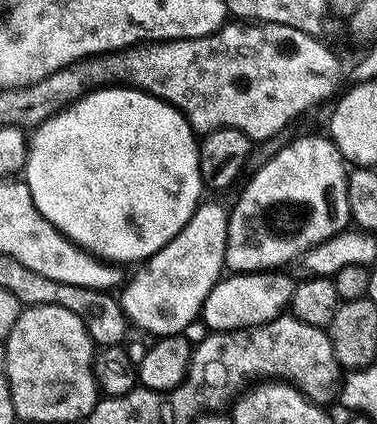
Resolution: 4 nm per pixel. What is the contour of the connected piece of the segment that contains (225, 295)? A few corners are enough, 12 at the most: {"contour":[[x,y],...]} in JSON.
{"contour":[[282,272],[229,273],[200,309],[209,331],[273,322],[296,282]]}

